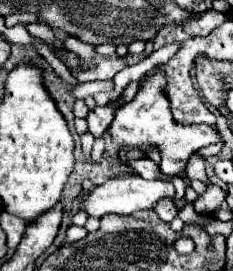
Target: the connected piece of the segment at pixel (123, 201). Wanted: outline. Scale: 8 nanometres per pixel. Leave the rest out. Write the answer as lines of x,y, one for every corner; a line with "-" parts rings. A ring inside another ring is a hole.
121,175
99,185
81,205
91,217
103,217
107,213
131,215
141,209
153,209
161,197
173,197
173,183
147,181
139,175

